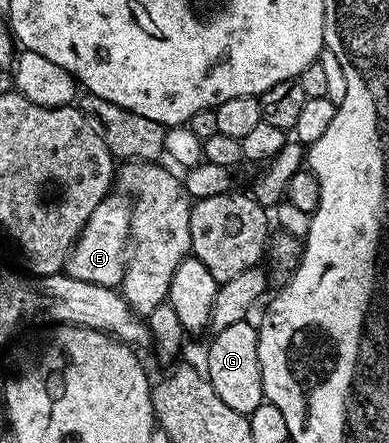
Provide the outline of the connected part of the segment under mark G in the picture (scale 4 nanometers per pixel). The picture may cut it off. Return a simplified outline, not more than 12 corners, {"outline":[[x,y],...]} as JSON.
{"outline":[[248,320],[211,337],[206,375],[230,410],[265,403],[260,333]]}

